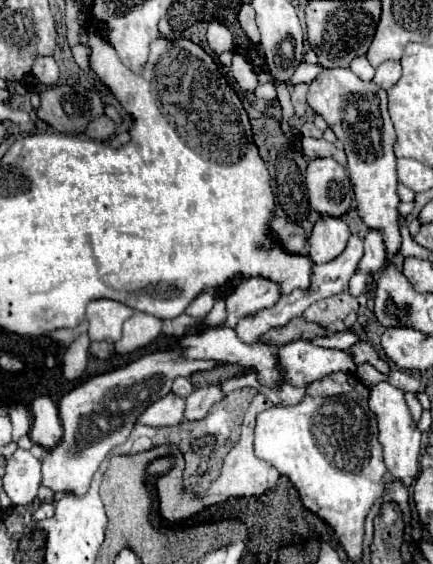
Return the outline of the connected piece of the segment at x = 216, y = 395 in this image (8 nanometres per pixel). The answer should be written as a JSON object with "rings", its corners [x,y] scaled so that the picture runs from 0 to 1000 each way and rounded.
{"rings":[[[478,683],[450,690],[432,707],[427,707],[427,743],[450,746],[469,743],[492,718],[501,718],[515,707],[515,693],[506,683]]]}

